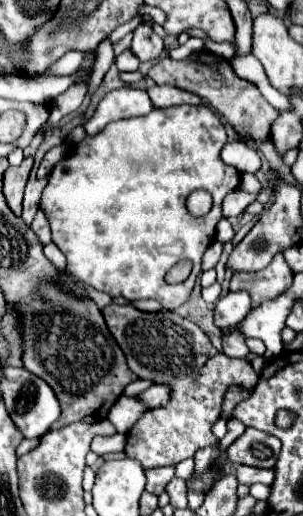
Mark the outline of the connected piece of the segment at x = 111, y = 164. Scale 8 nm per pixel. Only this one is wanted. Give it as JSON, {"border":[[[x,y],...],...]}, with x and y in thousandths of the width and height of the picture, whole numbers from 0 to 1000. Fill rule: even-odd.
{"border":[[[581,203],[581,207],[554,207],[554,211],[508,211],[508,219],[495,215],[475,227],[436,227],[436,231],[376,234],[376,238],[350,242],[330,258],[317,258],[304,266],[284,266],[277,273],[244,281],[238,293],[211,308],[198,308],[185,316],[185,324],[172,328],[165,351],[145,362],[139,382],[132,382],[132,405],[145,409],[145,417],[152,417],[158,432],[165,432],[165,444],[172,444],[172,467],[218,494],[218,506],[224,506],[218,525],[231,533],[244,533],[257,545],[271,545],[277,552],[297,552],[297,556],[310,556],[323,564],[343,564],[363,576],[416,576],[422,583],[442,583],[442,579],[515,579],[521,587],[535,587],[541,599],[568,599],[568,603],[587,599],[627,576],[627,568],[640,560],[640,548],[647,548],[647,541],[653,541],[653,533],[667,525],[660,521],[667,494],[700,475],[700,467],[713,459],[713,436],[733,424],[726,393],[733,393],[733,386],[739,386],[739,378],[752,370],[766,370],[766,366],[779,366],[792,359],[792,335],[766,320],[746,320],[733,312],[733,304],[726,304],[726,293],[733,293],[739,281],[746,281],[746,254],[739,254],[719,223],[700,211],[686,211],[680,203]],[[640,366],[680,366],[706,386],[706,397],[700,397],[693,413],[673,417],[673,421],[634,421],[620,409],[607,409],[607,390]],[[594,502],[627,502],[640,510],[634,533],[594,552],[554,552],[541,545],[541,533]]]}

